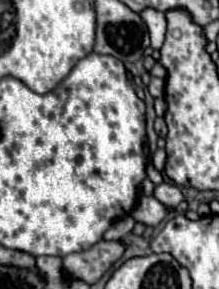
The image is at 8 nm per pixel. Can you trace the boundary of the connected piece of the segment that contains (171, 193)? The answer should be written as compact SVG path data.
M160 183L154 187L154 197L164 203L166 207L170 209L176 209L182 201L184 201L184 195L182 191L176 187L176 185L168 185L168 183Z

